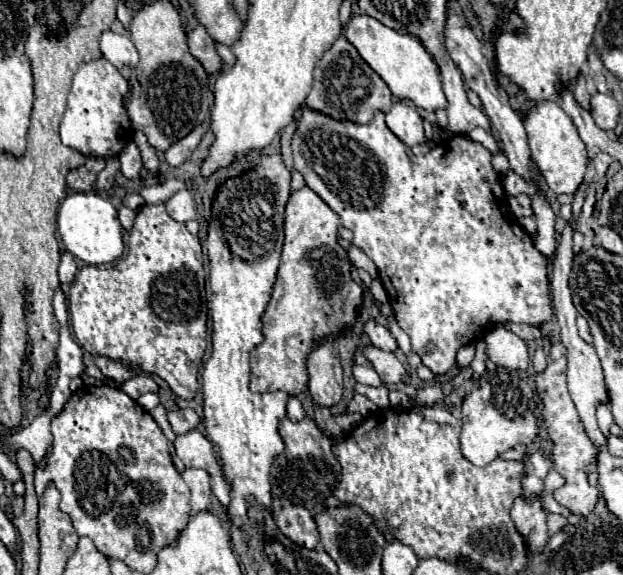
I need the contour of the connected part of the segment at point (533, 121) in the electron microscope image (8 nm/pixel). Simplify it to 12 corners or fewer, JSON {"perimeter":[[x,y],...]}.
{"perimeter":[[556,101],[526,113],[532,157],[556,195],[576,193],[586,145]]}

